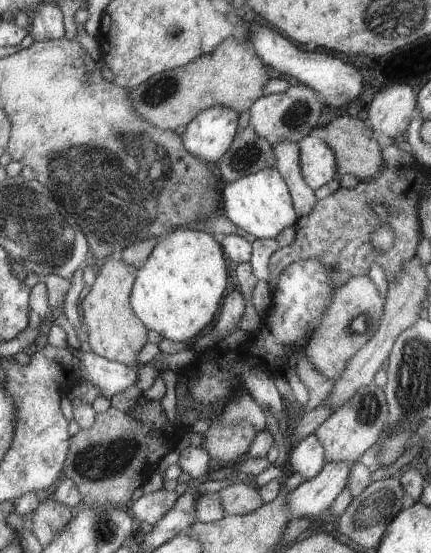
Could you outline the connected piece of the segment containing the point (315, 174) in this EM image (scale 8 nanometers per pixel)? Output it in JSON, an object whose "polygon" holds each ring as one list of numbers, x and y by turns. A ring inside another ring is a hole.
{"polygon":[[306,135,300,141,300,155,302,155,302,173,308,187,312,187,314,191,322,191,322,187,334,181,338,163,334,151,322,139]]}

